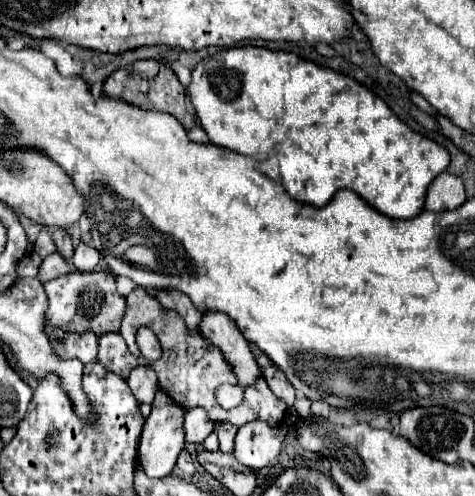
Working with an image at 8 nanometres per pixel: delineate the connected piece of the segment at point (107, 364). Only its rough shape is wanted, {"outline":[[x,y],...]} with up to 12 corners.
{"outline":[[120,334],[100,338],[98,362],[120,378],[138,364]]}

